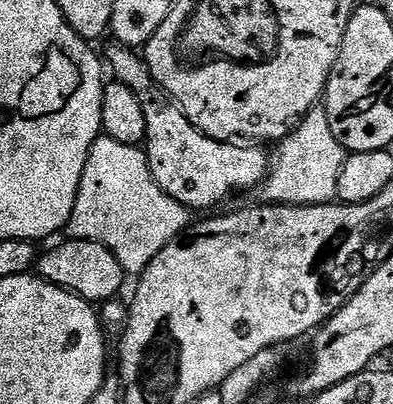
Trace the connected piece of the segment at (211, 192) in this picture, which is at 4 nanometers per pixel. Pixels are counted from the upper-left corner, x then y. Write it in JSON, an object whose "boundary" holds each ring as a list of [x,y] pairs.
{"boundary":[[[112,45],[106,55],[113,80],[138,97],[142,113],[146,113],[146,137],[143,146],[148,152],[148,164],[154,181],[174,201],[193,212],[204,211],[207,207],[216,207],[223,199],[236,195],[239,191],[259,188],[270,170],[270,155],[260,145],[245,145],[240,141],[221,141],[211,139],[209,135],[196,128],[184,116],[175,103],[169,101],[157,83],[152,80],[150,69],[143,54],[131,47]]]}

